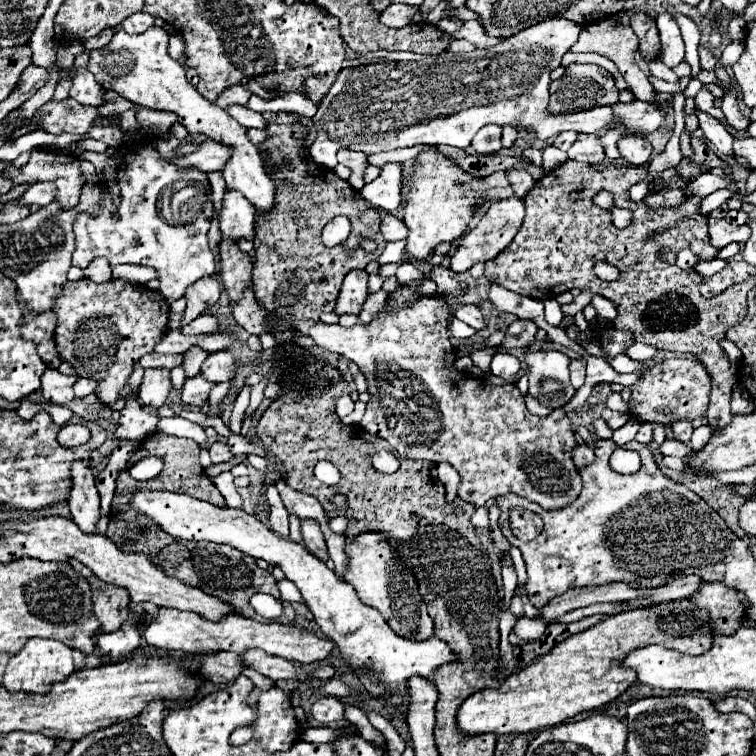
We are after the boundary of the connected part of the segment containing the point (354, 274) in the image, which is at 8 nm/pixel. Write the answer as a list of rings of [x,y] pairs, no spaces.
[[[351,271],[341,285],[337,305],[333,309],[335,315],[359,315],[369,291],[367,291],[367,271]]]

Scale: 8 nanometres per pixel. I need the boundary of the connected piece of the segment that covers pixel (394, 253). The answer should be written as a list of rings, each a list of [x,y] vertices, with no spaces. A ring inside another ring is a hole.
[[[403,241],[401,243],[389,243],[377,261],[381,265],[385,265],[385,263],[399,263],[403,249],[405,249],[405,243]]]

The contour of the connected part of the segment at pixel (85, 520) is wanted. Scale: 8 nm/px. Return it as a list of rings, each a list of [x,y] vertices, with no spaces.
[[[75,461],[73,463],[73,489],[69,497],[71,519],[79,525],[79,529],[87,535],[95,533],[99,513],[99,493],[95,487],[93,471],[87,463]]]

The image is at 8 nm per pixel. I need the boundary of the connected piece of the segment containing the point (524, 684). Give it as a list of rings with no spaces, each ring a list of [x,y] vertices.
[[[683,597],[679,601],[611,615],[595,627],[565,639],[537,663],[509,675],[499,689],[483,689],[465,699],[457,715],[459,729],[469,735],[529,733],[567,723],[577,713],[605,707],[637,683],[635,671],[623,667],[623,659],[633,649],[651,643],[687,655],[705,653],[713,645],[713,627],[707,609],[701,609],[689,597]]]

